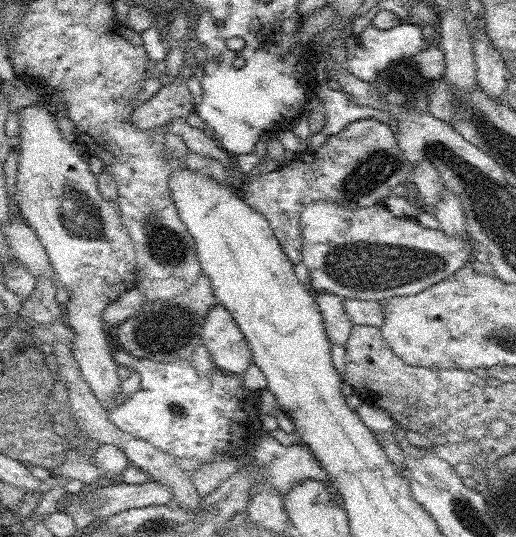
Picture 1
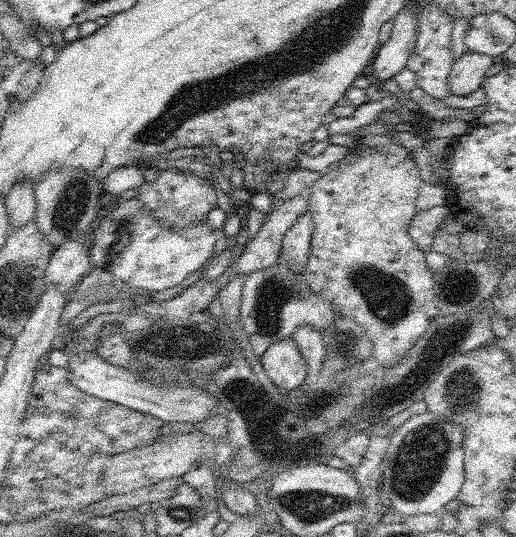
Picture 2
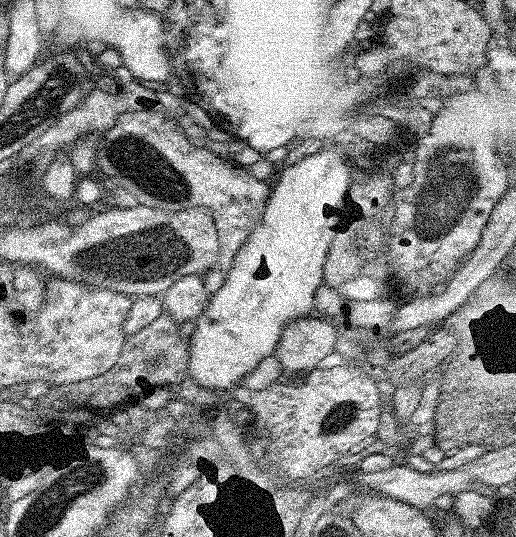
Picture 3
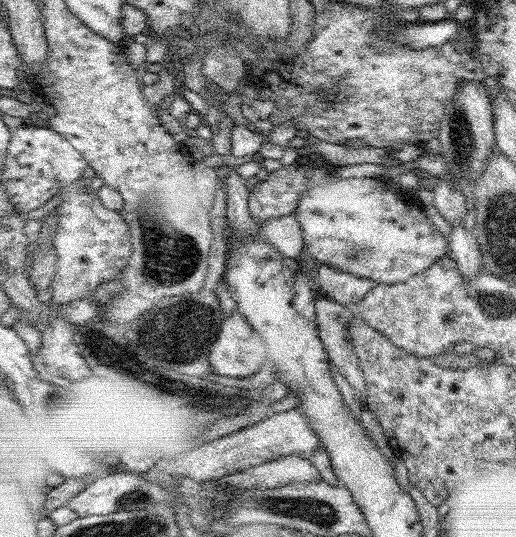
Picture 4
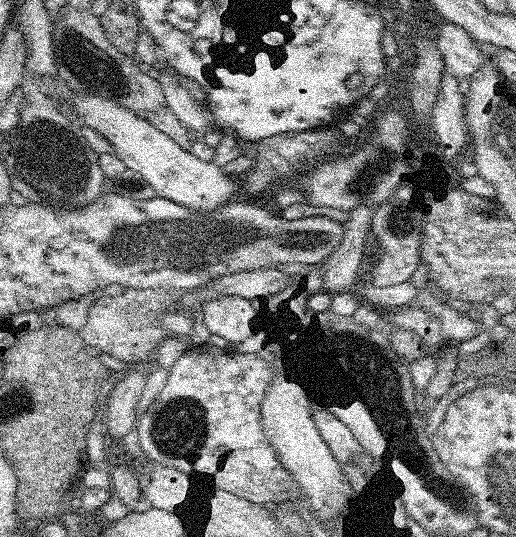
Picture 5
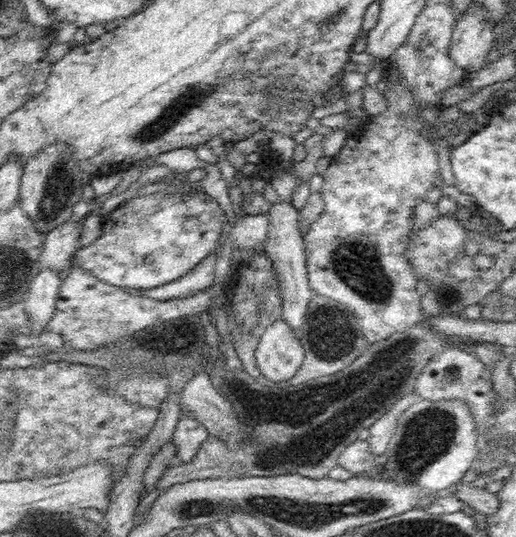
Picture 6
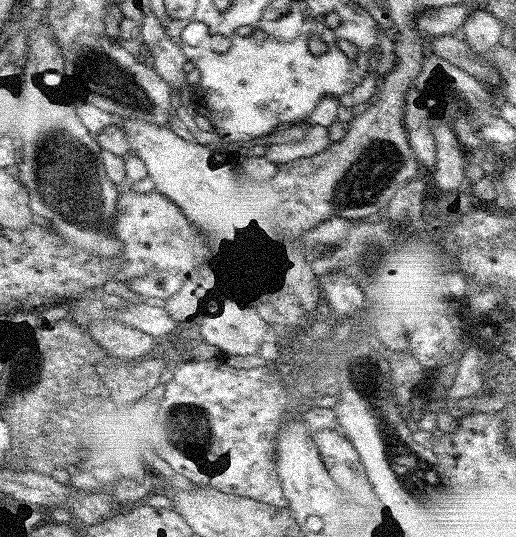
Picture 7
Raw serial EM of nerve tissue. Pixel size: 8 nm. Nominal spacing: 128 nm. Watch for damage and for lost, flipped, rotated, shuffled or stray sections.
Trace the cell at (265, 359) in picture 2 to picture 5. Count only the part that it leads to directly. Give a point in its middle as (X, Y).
(236, 319)

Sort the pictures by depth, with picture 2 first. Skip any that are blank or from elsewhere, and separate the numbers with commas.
2, 6, 4, 1, 3, 7, 5

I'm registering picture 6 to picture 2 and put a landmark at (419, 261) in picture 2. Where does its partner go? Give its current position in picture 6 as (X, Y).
(416, 266)

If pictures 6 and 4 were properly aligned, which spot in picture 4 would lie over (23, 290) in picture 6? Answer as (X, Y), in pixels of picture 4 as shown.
(485, 273)

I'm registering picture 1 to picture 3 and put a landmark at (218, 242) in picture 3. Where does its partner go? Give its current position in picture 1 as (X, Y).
(305, 249)

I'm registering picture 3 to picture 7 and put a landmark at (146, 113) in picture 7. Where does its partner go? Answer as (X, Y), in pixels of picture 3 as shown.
(354, 116)

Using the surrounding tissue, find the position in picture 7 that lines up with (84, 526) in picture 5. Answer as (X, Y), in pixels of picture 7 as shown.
(93, 513)

